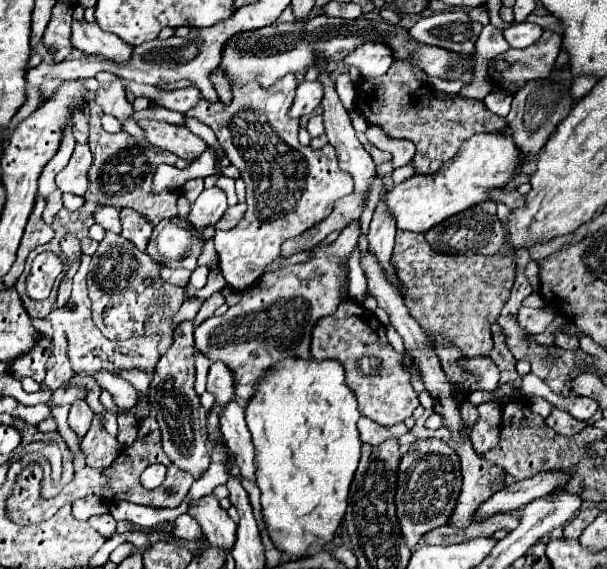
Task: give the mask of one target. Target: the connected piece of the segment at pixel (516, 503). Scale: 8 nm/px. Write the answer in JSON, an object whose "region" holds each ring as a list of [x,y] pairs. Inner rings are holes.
{"region":[[[546,472],[542,476],[532,476],[528,480],[512,484],[512,486],[504,486],[500,492],[492,494],[486,502],[482,502],[478,506],[474,520],[482,522],[494,514],[518,512],[528,502],[548,496],[550,492],[554,492],[554,488],[560,488],[568,478],[570,476],[566,476],[562,472]]]}

